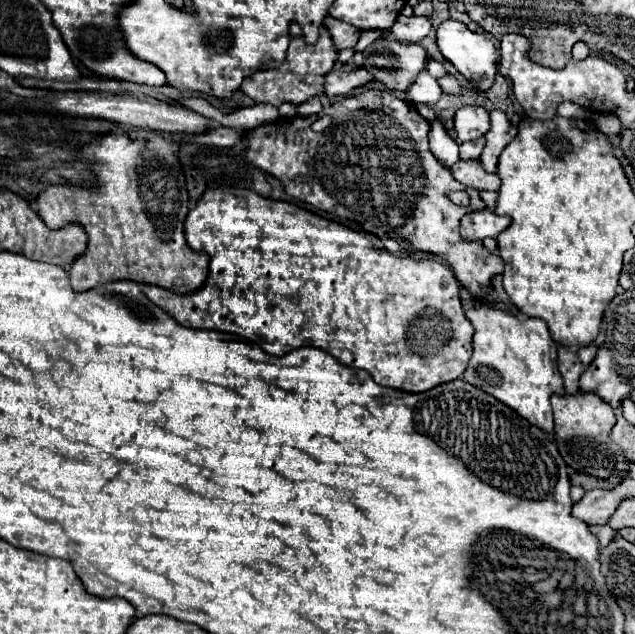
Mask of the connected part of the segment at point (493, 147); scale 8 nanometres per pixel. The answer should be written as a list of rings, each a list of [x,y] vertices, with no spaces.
[[[502,110],[490,112],[490,130],[484,134],[486,146],[484,146],[482,156],[480,156],[480,164],[486,172],[496,172],[498,156],[500,156],[502,148],[508,142],[512,142],[516,134],[518,134],[518,130],[508,122],[508,118]]]

